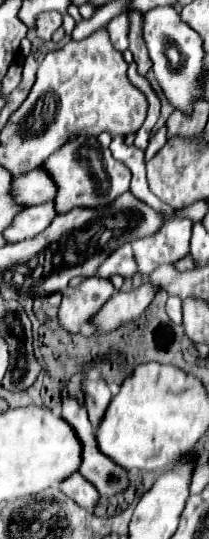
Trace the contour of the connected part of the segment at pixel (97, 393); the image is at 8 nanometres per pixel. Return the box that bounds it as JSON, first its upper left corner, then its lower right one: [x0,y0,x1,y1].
[81,378,111,428]

